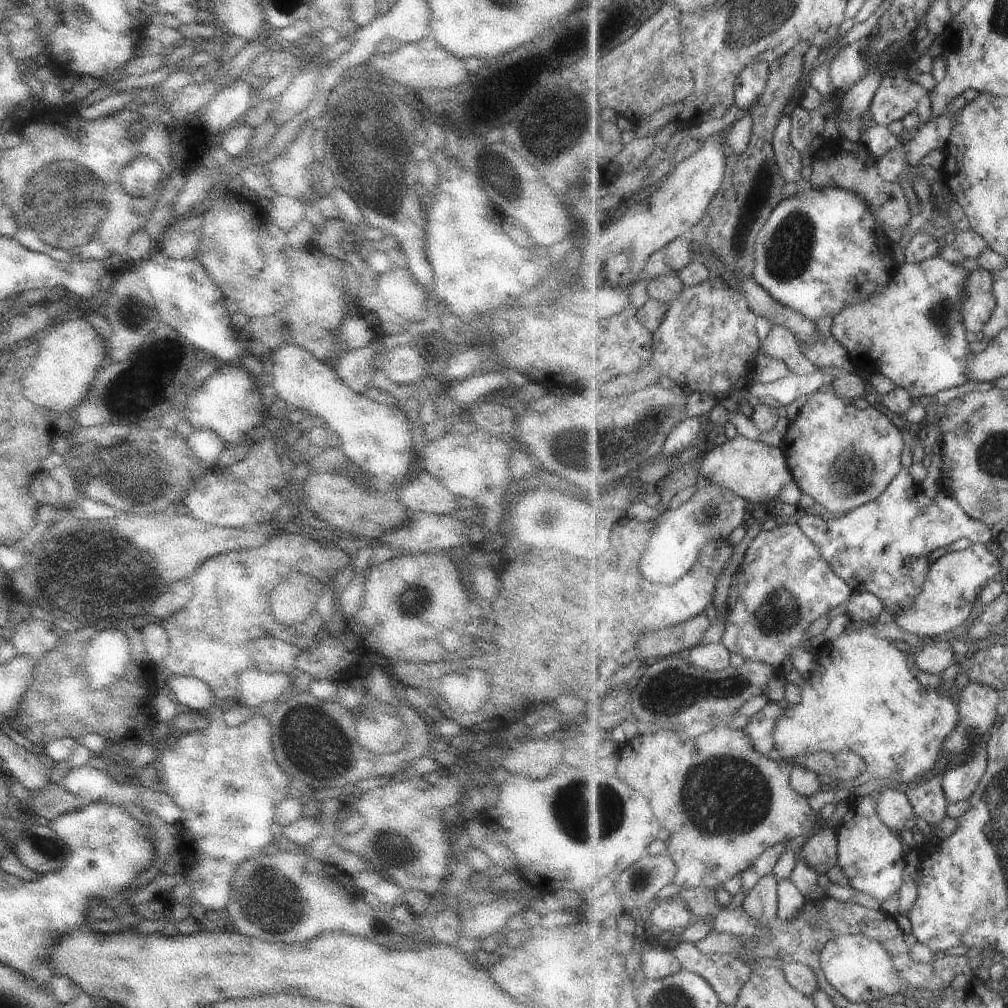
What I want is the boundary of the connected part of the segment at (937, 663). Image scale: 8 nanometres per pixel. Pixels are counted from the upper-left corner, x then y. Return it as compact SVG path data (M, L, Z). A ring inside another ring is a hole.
M932 642L928 644L922 652L918 652L920 656L913 657L916 670L923 670L931 673L942 674L954 666L956 662L956 652L954 646L950 642Z

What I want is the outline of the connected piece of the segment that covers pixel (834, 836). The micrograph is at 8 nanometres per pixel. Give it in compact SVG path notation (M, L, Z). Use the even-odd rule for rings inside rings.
M820 827L799 850L803 857L821 876L839 865L839 828Z

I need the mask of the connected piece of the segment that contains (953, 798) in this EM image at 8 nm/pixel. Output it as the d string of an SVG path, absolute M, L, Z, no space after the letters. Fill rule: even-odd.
M988 740L976 750L964 764L943 774L943 786L950 802L969 801L982 783L989 766Z

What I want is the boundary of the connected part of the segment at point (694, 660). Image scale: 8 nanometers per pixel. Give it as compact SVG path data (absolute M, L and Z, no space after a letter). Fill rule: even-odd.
M703 643L687 653L688 661L697 668L724 671L730 667L732 652L722 643Z

